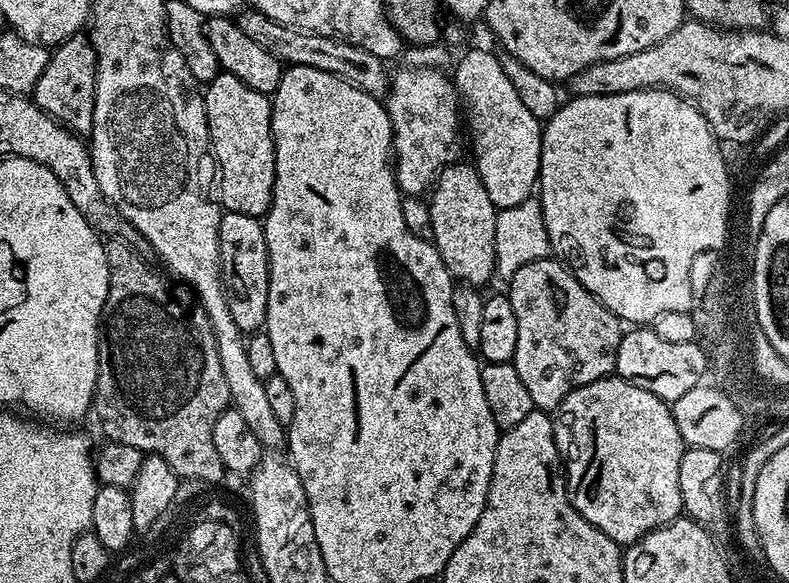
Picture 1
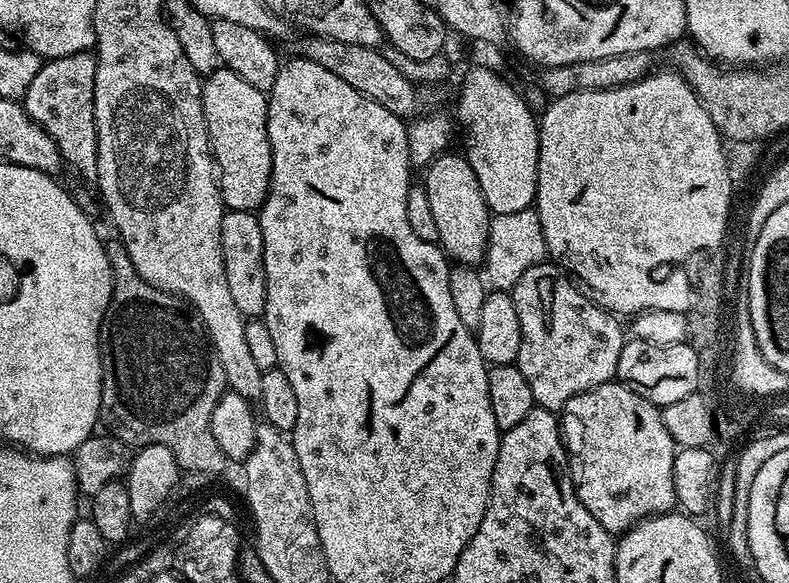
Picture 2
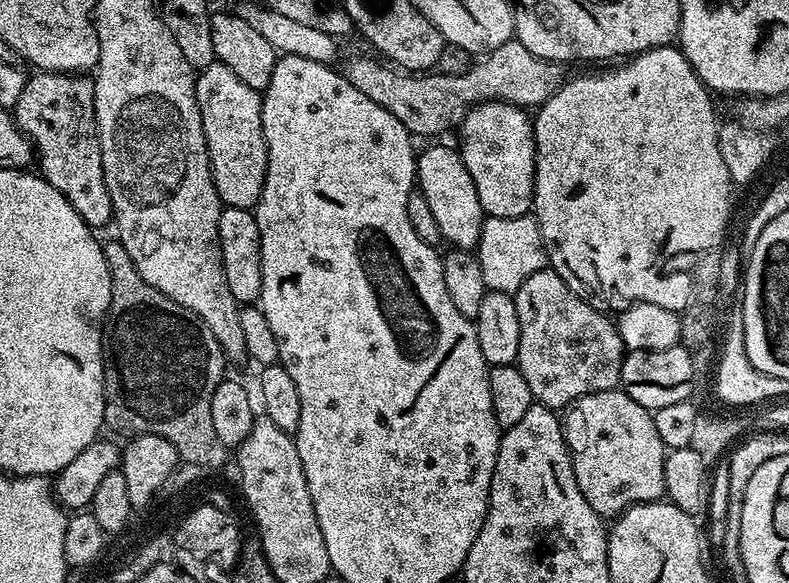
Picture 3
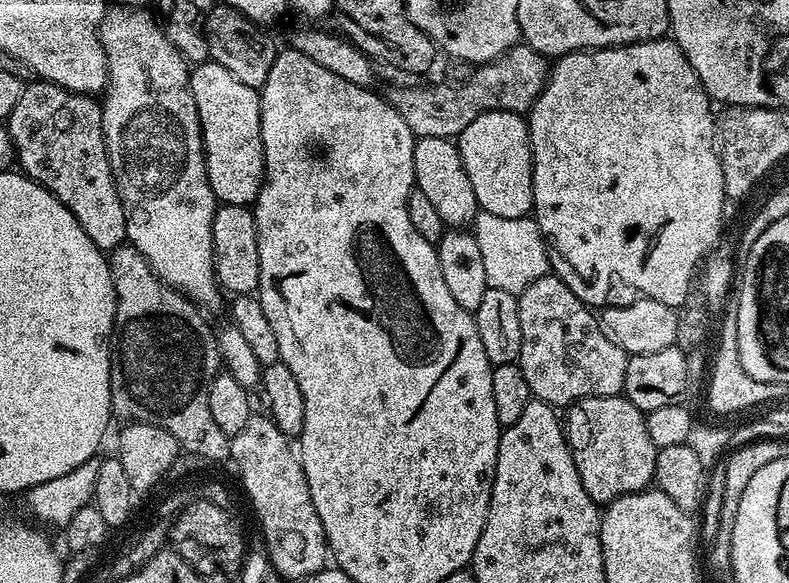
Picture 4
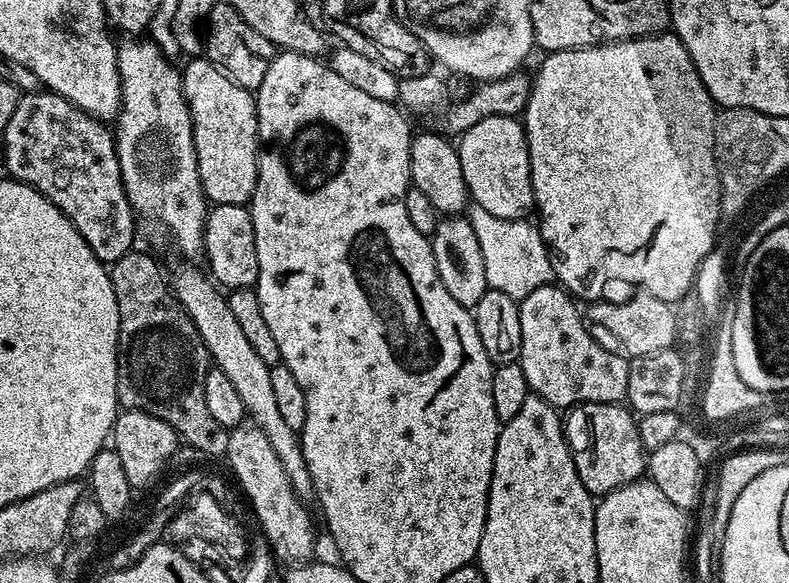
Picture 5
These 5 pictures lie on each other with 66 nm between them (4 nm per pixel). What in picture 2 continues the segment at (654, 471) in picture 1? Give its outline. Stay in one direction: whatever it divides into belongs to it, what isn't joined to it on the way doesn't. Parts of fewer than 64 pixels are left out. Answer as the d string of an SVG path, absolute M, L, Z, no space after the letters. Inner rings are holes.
M609 382L570 398L570 402L564 404L559 421L576 497L586 510L590 510L590 514L594 514L594 518L598 518L607 532L623 534L649 516L660 516L677 507L674 458L678 445L666 430L662 411L657 405L622 383Z

